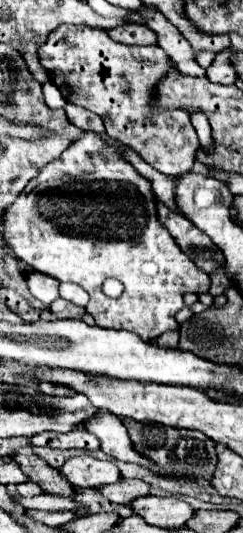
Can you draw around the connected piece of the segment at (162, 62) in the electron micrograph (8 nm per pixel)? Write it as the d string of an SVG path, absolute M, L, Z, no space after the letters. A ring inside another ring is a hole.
M61 24L47 36L47 42L39 46L41 66L49 72L51 82L61 90L67 102L83 106L103 118L105 132L109 138L115 138L129 148L133 148L145 162L157 168L163 174L185 174L193 168L195 152L199 148L197 132L191 126L191 116L183 108L161 108L157 106L157 86L167 76L175 62L169 54L153 44L153 46L127 46L109 38L103 28L91 28L87 24Z

